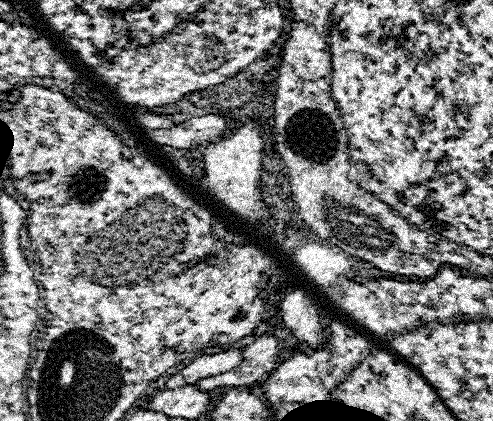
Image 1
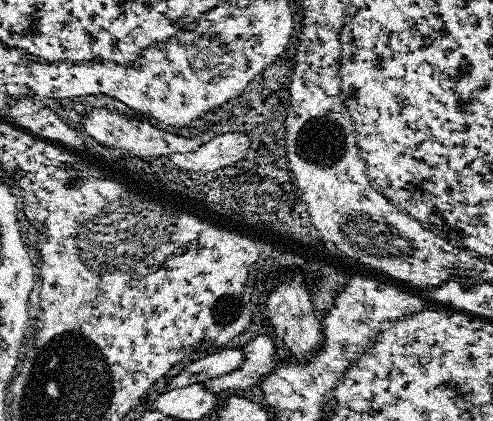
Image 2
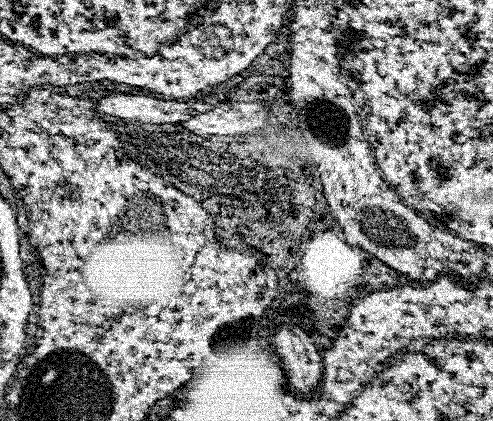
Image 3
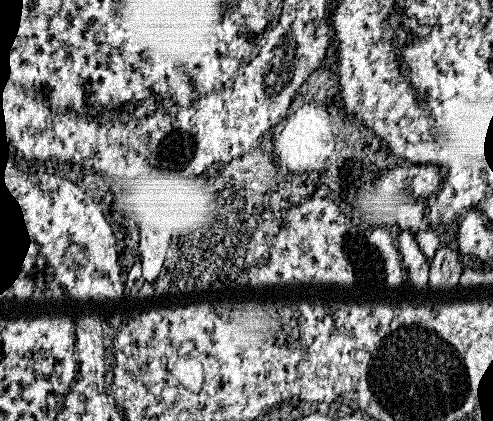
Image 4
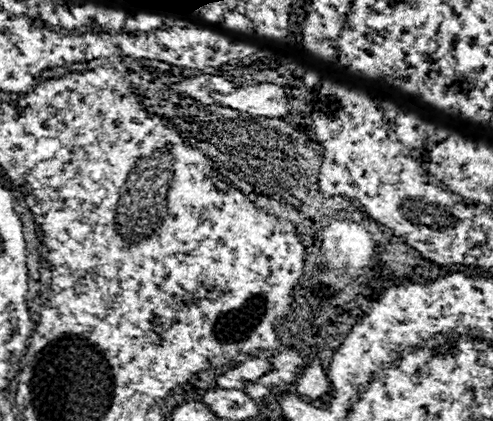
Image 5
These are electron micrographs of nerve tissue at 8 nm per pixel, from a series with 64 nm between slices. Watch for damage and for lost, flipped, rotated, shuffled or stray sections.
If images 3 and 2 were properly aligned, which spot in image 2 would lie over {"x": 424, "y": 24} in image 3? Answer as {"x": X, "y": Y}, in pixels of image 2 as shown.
{"x": 412, "y": 28}

